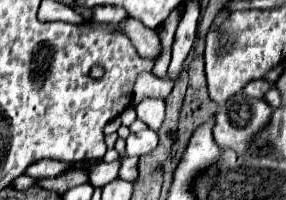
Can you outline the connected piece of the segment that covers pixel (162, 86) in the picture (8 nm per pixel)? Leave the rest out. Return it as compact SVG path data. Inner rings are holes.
M142 72L142 76L138 76L133 90L132 104L136 106L142 98L154 96L154 98L166 98L172 90L174 82L172 80L164 80L164 78L156 78L150 72Z

